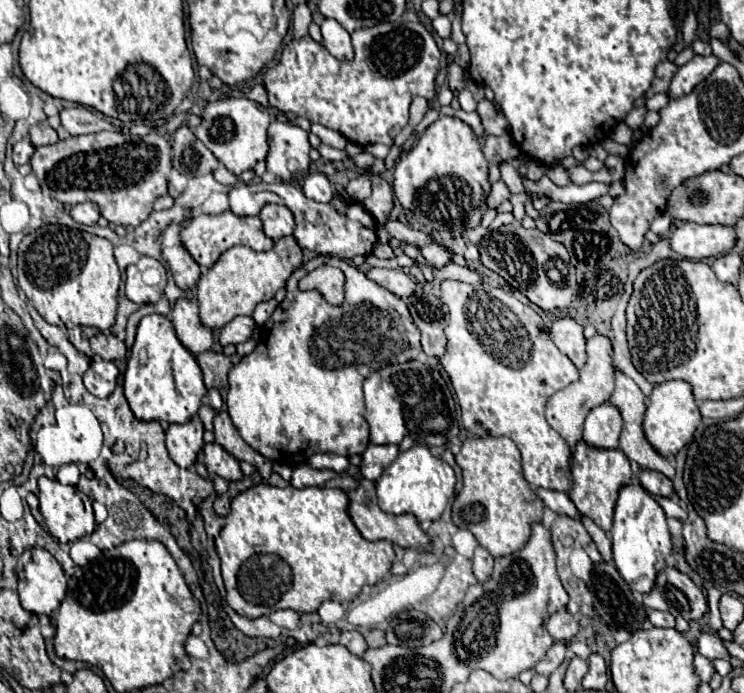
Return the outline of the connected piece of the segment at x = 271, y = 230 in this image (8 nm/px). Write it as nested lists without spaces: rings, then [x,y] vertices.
[[[274,203],[264,205],[264,209],[260,211],[260,219],[264,223],[264,233],[274,241],[292,235],[296,227],[292,211],[284,205],[274,205]]]

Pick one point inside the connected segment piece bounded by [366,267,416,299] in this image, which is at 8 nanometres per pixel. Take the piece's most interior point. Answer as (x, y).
(396, 281)

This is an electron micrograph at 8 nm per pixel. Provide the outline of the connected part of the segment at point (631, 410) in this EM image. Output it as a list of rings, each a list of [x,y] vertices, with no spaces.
[[[616,371],[614,373],[614,379],[616,379],[616,389],[610,397],[610,403],[616,405],[620,409],[620,415],[622,415],[622,431],[620,431],[620,449],[624,451],[624,455],[630,459],[630,461],[636,461],[636,463],[646,463],[648,469],[652,471],[660,471],[664,473],[668,479],[674,477],[674,465],[662,457],[660,453],[656,453],[652,449],[652,445],[646,441],[644,437],[644,431],[642,431],[642,417],[644,417],[644,411],[646,411],[646,397],[642,395],[640,387],[630,379],[626,377],[624,373]]]

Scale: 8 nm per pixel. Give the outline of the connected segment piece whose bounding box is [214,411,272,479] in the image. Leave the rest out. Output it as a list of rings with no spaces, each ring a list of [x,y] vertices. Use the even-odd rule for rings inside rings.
[[[218,411],[214,417],[214,435],[216,435],[216,443],[220,443],[234,459],[238,461],[248,461],[250,465],[254,465],[258,469],[258,473],[262,475],[262,479],[268,479],[272,473],[272,461],[262,457],[258,451],[254,451],[238,433],[238,429],[234,427],[230,415],[226,411]]]

